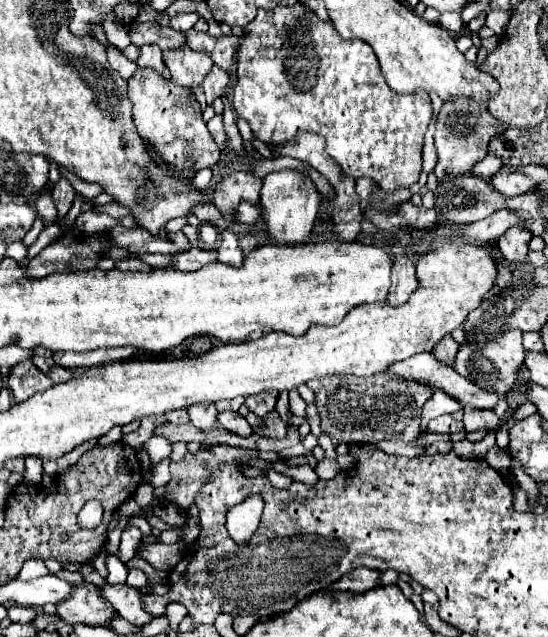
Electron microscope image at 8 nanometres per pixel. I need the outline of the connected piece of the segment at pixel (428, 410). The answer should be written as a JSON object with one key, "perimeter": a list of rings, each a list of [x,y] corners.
{"perimeter":[[[435,391],[433,397],[427,399],[427,403],[421,409],[421,427],[425,429],[427,421],[431,421],[439,415],[445,415],[445,413],[453,413],[457,409],[461,409],[461,405],[453,397],[445,395],[443,391]]]}

